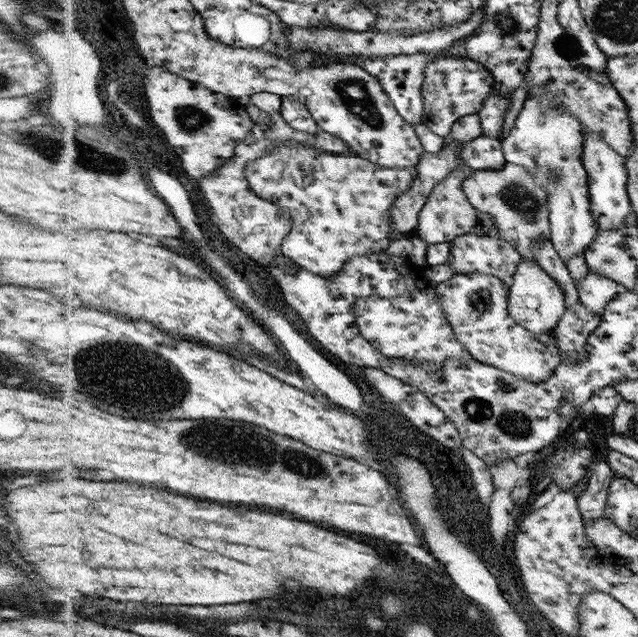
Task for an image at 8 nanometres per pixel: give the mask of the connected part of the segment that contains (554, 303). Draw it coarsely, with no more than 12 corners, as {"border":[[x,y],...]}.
{"border":[[536,260],[512,275],[507,308],[536,334],[555,329],[565,294]]}

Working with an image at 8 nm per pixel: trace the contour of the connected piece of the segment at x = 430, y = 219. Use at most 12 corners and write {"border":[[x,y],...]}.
{"border":[[461,164],[434,187],[414,236],[428,244],[472,232],[477,210]]}

